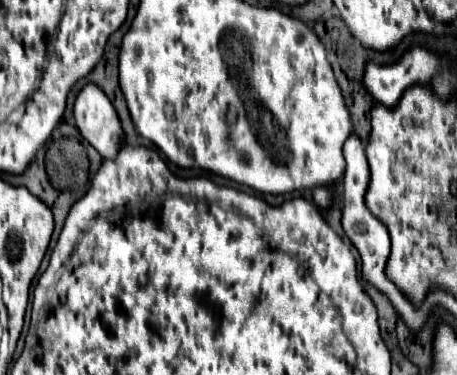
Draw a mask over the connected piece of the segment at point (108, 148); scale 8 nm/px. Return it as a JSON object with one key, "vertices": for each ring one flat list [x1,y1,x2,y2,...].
{"vertices":[[87,84,79,92,75,100,75,124,83,138,91,142,103,158,111,160,115,154,119,154,125,136,121,120,111,100,99,86]]}

